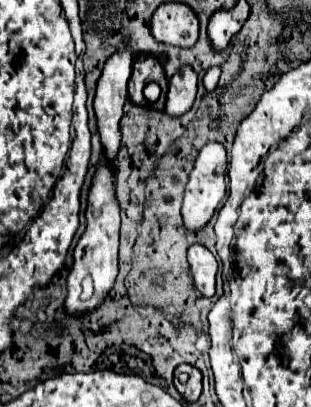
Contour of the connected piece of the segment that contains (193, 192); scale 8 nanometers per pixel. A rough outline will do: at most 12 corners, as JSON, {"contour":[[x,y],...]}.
{"contour":[[207,142],[183,198],[189,232],[203,228],[225,196],[227,150]]}

